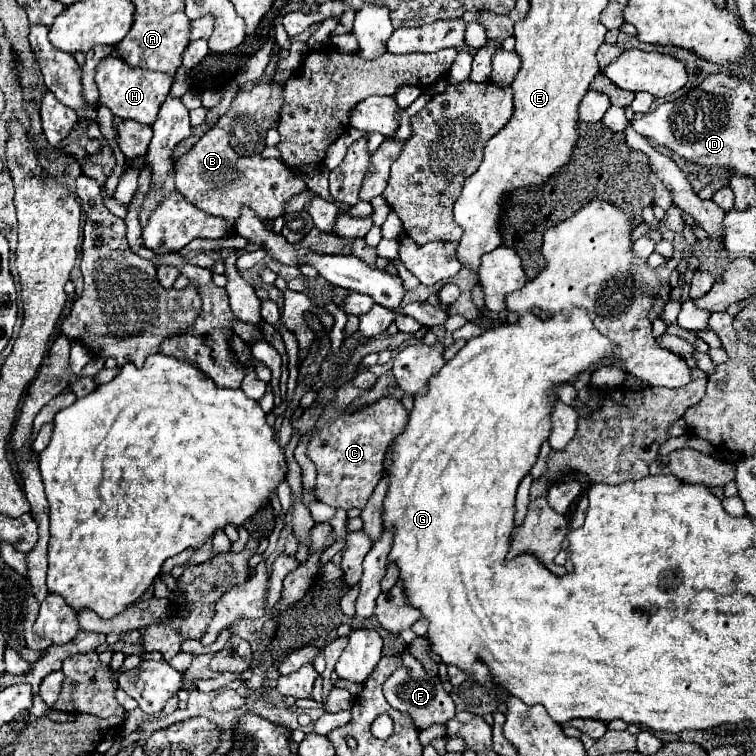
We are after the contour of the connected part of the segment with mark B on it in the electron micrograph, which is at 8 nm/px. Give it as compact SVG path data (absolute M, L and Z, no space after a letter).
M218 126L208 130L194 144L192 150L188 150L184 156L176 160L174 172L176 172L176 190L182 192L186 202L194 204L196 208L212 216L224 218L228 228L234 228L242 206L252 208L262 222L268 222L282 216L284 204L292 196L306 190L304 180L292 174L280 160L262 158L260 154L238 156L230 148L226 132L222 132L222 128Z

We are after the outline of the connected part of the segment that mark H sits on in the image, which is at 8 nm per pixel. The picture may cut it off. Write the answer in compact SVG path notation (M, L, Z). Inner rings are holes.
M102 58L96 70L96 86L100 92L98 102L106 106L120 120L136 120L142 124L154 124L156 114L170 92L174 78L166 72L152 72L142 68L130 68L122 58Z

